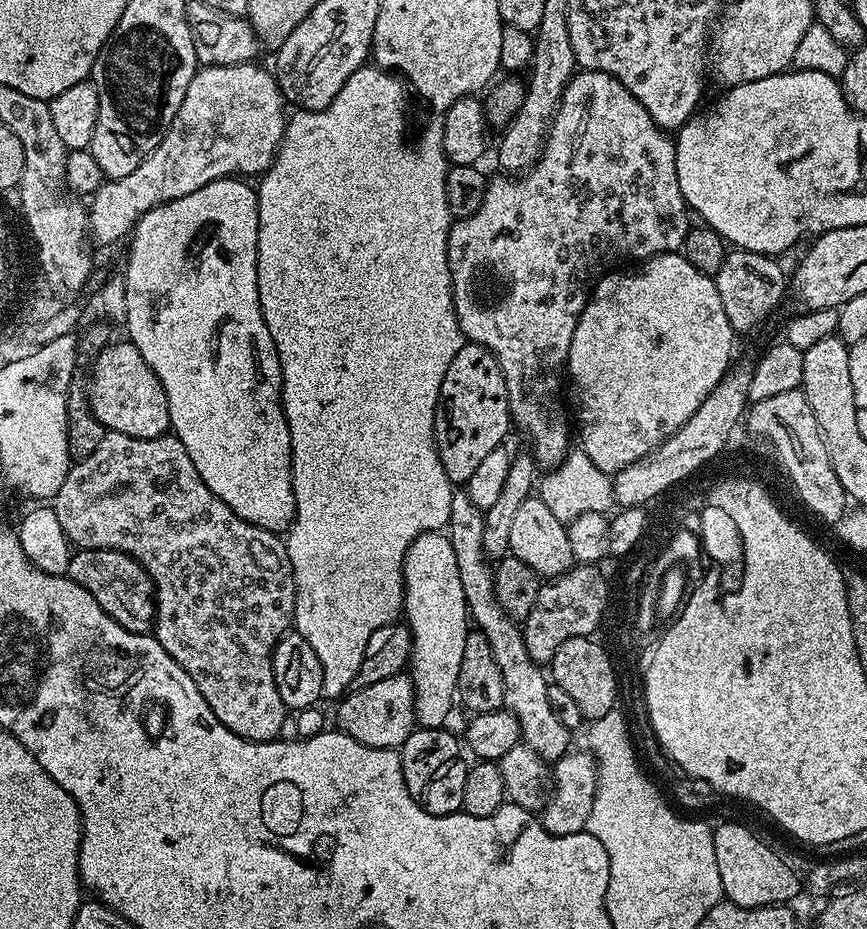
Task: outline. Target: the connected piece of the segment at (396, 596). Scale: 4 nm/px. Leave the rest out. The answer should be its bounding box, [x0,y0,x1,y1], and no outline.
[258,66,466,668]

